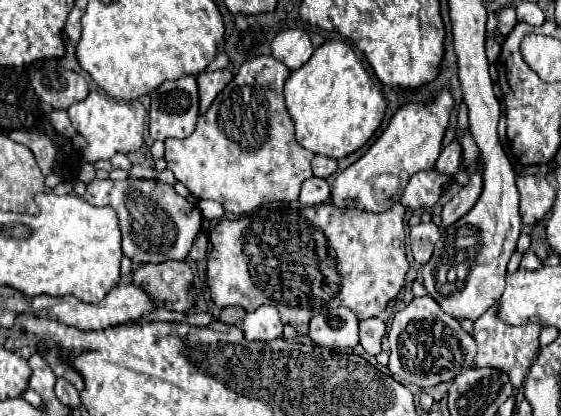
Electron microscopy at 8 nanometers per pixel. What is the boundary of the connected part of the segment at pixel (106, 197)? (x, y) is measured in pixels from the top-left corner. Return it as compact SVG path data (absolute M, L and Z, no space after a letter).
M94 180L86 186L84 198L94 206L110 206L114 208L120 220L120 232L124 236L124 256L130 258L134 264L160 264L166 260L186 260L194 238L202 228L202 212L190 204L186 198L178 196L172 186L162 184L158 180Z

